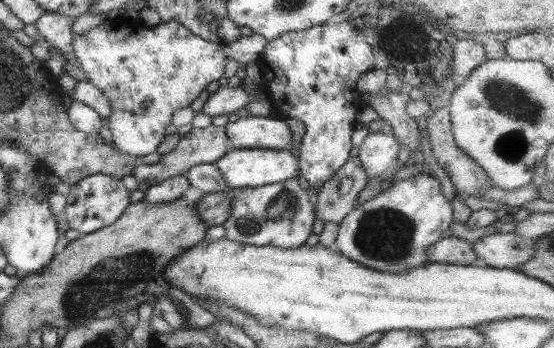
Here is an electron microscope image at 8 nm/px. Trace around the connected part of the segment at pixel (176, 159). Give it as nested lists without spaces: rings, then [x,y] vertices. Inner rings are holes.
[[[209,125],[205,128],[192,128],[187,134],[180,136],[176,146],[168,153],[160,155],[159,160],[153,164],[143,165],[137,163],[132,174],[137,182],[145,182],[147,186],[159,184],[172,176],[185,174],[192,166],[211,164],[226,154],[227,145],[224,127]]]

